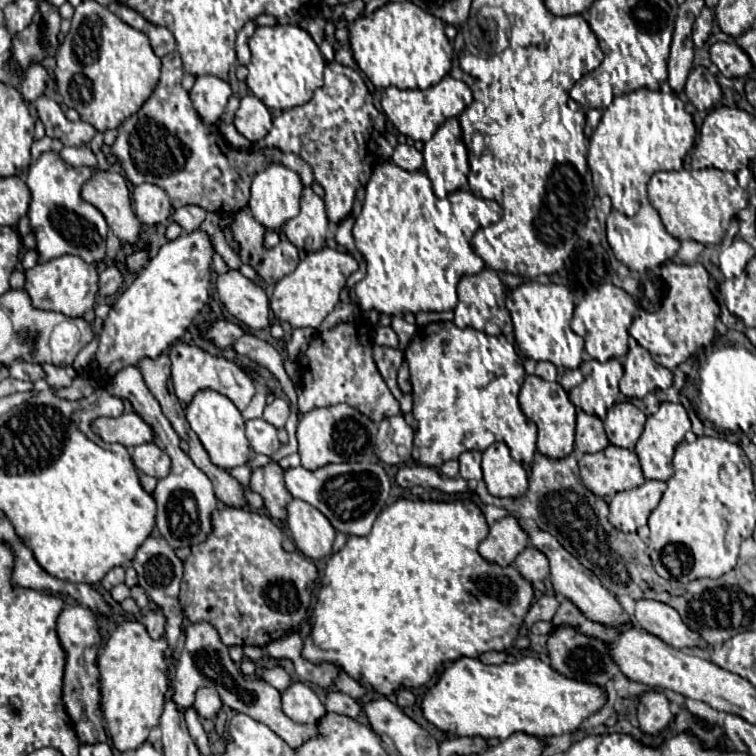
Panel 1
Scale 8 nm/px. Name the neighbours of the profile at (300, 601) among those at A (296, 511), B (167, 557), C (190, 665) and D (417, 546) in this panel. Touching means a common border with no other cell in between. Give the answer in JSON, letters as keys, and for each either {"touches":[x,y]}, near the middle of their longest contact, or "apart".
{"A":{"touches":[306,556]},"B":{"touches":[179,591]},"C":{"touches":[214,628]},"D":{"touches":[310,607]}}

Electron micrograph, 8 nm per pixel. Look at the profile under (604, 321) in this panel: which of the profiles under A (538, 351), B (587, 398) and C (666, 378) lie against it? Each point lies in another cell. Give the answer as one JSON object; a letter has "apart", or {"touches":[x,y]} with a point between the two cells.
{"A":{"touches":[575,332]},"B":{"touches":[603,361]},"C":{"touches":[627,348]}}

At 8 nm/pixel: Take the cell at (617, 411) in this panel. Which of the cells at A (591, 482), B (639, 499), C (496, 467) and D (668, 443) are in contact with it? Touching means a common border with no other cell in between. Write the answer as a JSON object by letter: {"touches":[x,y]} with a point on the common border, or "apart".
{"A":{"touches":[621,446]},"B":"apart","C":"apart","D":{"touches":[640,433]}}

